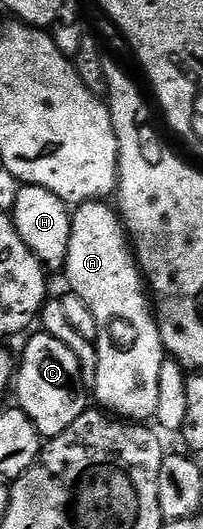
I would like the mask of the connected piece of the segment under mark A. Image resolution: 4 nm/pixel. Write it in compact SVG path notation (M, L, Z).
M105 201L83 202L73 207L70 215L72 236L68 240L68 256L64 267L64 275L70 281L69 289L84 304L88 304L88 312L96 316L98 329L98 371L92 383L92 398L103 411L113 412L123 420L146 424L154 418L156 403L160 396L160 368L164 361L162 337L158 331L158 320L152 309L144 279L136 265L136 259L128 245L126 227L113 205Z

